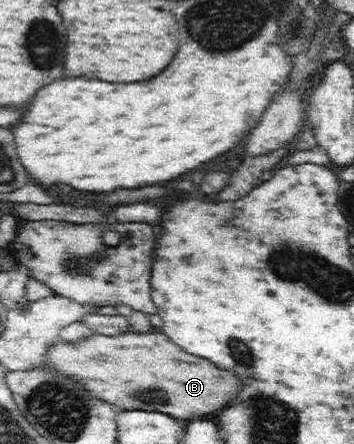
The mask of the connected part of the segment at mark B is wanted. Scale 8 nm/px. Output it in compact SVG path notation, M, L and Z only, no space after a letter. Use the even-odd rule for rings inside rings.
M161 329L147 334L133 332L121 333L115 336L107 336L101 333L93 333L89 338L77 340L72 344L59 340L51 344L47 359L39 366L55 367L59 373L69 374L81 384L85 384L87 390L91 390L97 398L103 398L115 406L121 406L120 410L146 409L147 412L162 412L180 420L183 424L193 418L205 418L215 410L224 410L229 402L241 392L243 382L235 370L221 370L211 360L193 356L185 350L181 350L177 344L173 344Z

